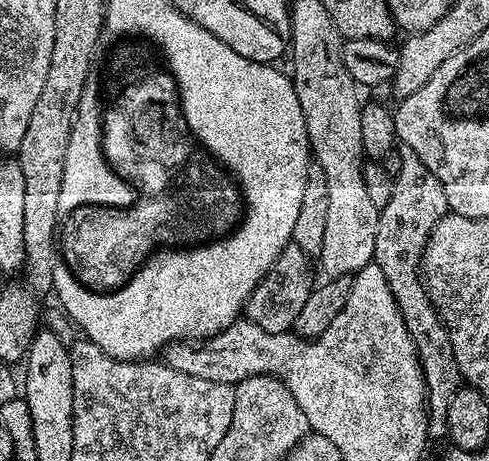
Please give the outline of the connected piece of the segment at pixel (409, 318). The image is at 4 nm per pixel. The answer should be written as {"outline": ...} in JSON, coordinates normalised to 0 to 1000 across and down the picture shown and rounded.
{"outline":[[[791,451],[773,469],[777,505],[769,512],[765,568],[785,590],[798,618],[802,642],[826,685],[826,703],[851,746],[855,779],[863,792],[863,811],[875,822],[875,881],[881,892],[902,892],[920,872],[924,852],[920,820],[939,818],[937,792],[924,764],[924,738],[904,690],[881,655],[871,616],[859,592],[863,549],[879,518],[879,505],[902,477],[906,458],[898,456],[806,456]]]}

